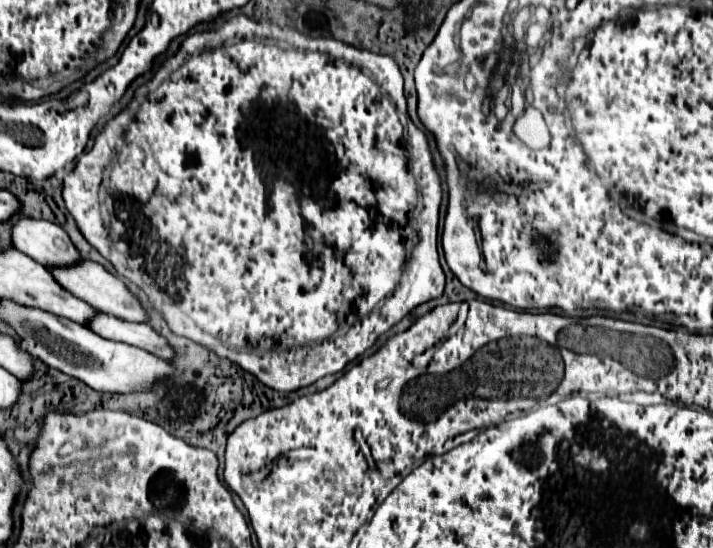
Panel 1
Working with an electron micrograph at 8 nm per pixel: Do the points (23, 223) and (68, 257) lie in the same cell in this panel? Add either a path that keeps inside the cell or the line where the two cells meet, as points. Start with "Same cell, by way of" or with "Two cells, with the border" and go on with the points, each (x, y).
Same cell, by way of (64, 256)

